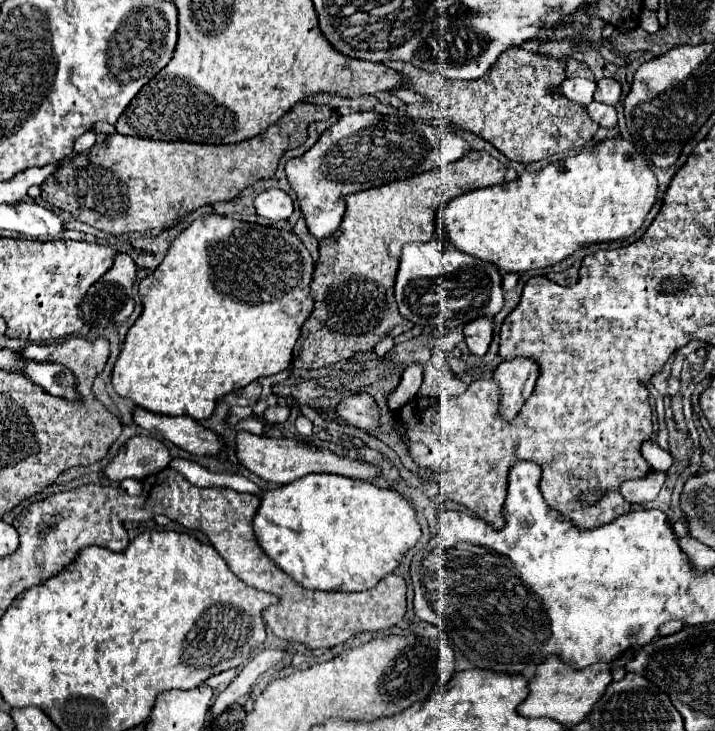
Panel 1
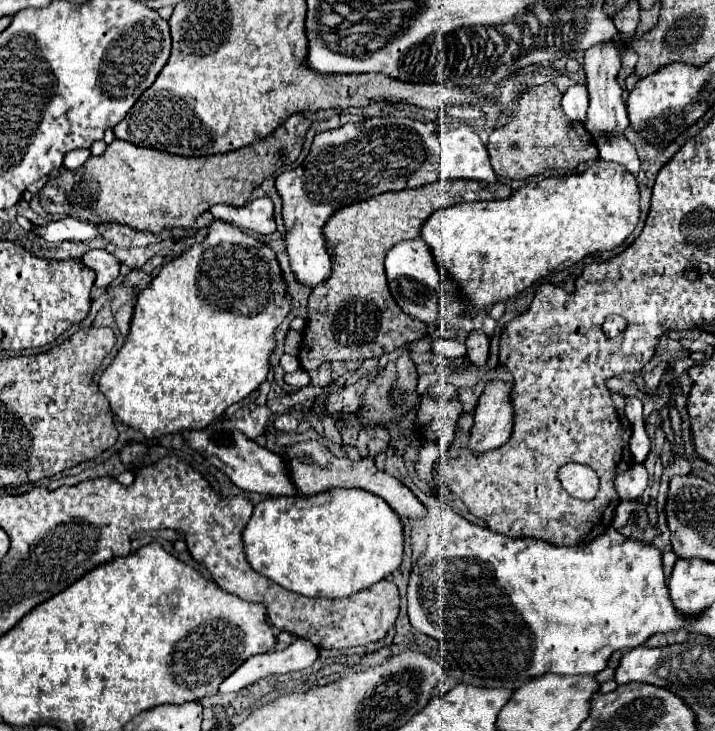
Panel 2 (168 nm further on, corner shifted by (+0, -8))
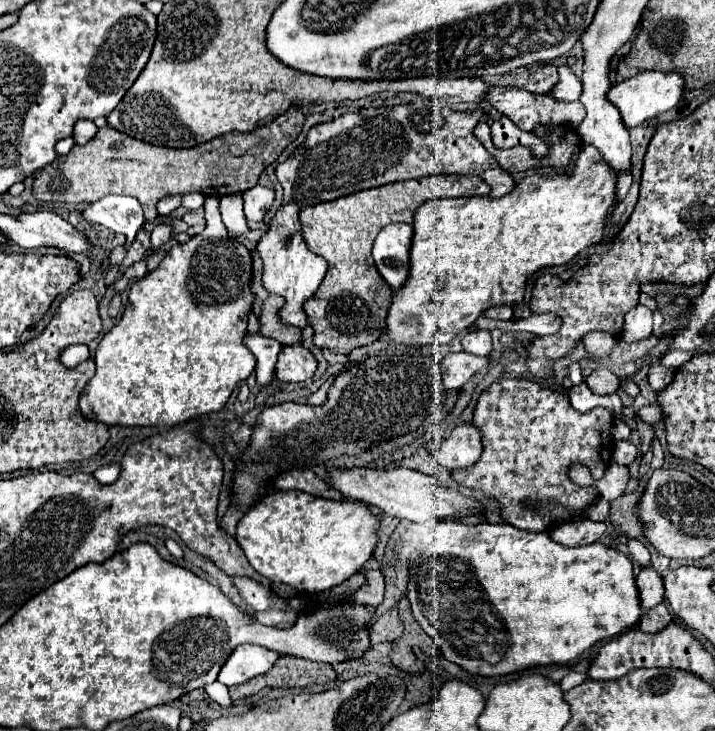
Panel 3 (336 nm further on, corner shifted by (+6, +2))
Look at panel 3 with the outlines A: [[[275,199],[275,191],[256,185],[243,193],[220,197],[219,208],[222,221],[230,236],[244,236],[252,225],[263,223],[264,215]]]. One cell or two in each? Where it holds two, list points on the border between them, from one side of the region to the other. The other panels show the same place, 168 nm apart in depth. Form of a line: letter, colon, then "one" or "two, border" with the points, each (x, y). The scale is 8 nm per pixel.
A: two, border (242, 193), (243, 215), (252, 224)

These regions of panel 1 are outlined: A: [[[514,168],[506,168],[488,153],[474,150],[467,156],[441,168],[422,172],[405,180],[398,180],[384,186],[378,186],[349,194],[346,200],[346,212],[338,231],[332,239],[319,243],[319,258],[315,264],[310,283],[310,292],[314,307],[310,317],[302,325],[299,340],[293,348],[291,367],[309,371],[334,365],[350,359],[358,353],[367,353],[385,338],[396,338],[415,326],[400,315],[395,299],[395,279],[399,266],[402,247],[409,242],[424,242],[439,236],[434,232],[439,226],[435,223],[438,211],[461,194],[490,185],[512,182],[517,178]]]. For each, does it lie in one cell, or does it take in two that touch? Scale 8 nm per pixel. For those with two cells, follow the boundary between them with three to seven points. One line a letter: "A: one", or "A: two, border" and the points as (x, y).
A: one

